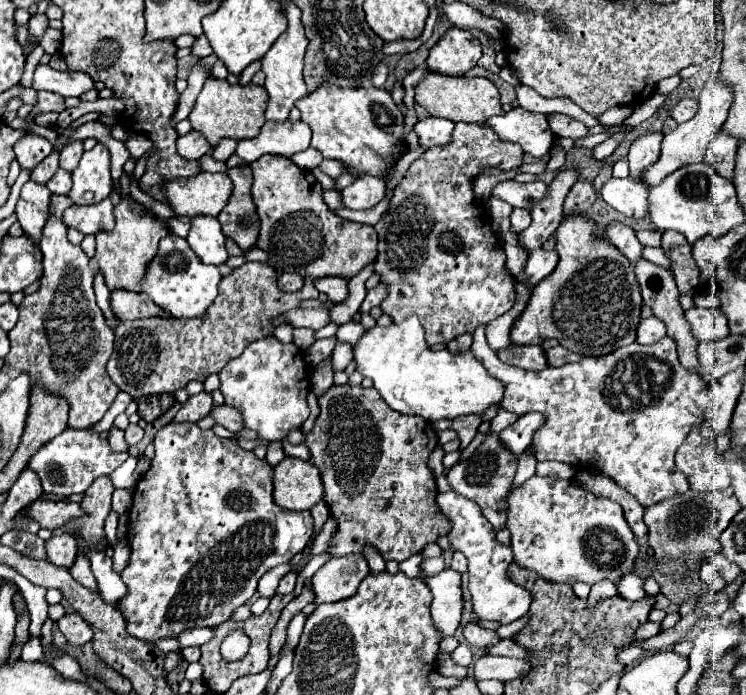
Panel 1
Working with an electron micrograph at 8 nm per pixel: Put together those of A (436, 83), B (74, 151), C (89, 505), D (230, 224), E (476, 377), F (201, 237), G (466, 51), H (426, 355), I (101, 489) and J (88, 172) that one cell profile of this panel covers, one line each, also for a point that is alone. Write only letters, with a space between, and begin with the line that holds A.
A
B
C I
D
E H
F
G
J

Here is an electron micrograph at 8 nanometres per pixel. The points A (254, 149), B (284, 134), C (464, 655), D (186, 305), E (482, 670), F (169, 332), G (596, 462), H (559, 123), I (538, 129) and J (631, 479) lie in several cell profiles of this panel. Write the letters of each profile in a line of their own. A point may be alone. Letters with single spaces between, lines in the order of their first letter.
A B
C
D
E
F
G J
H
I

